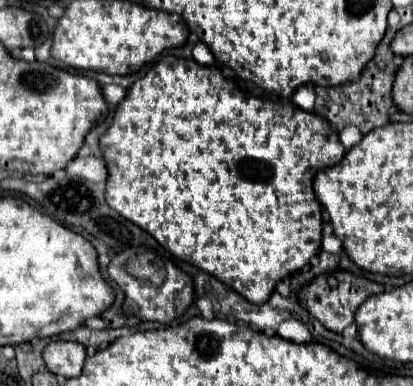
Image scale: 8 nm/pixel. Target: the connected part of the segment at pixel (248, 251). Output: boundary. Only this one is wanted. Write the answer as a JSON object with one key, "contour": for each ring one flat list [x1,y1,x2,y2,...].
{"contour":[[164,57,156,63,142,79,138,79,130,89,126,99,118,105,112,127,102,135,100,149,104,161,108,165,108,185,106,185,106,199,112,209,124,215,128,221,136,223,144,231,148,231,168,253,174,257,196,265,198,269,214,275,250,303,262,305,270,299,276,283,286,275,300,271,304,265,310,263,314,255,318,255,322,243,322,205,314,195,312,179,318,169,328,169,342,161,346,149,338,139,338,131,322,117,302,111,292,105,292,97,282,97,276,93,268,93,262,87,256,87,250,79,240,79,232,69,224,65,204,67,198,65,194,59,178,59,178,57]]}

